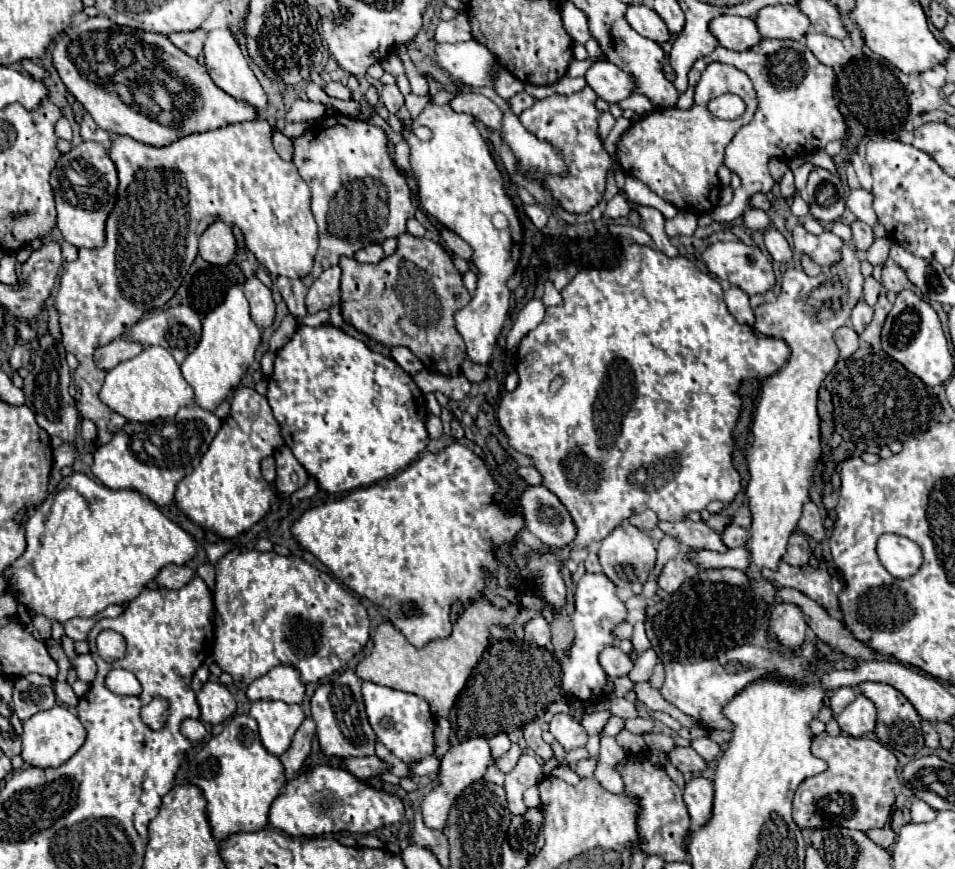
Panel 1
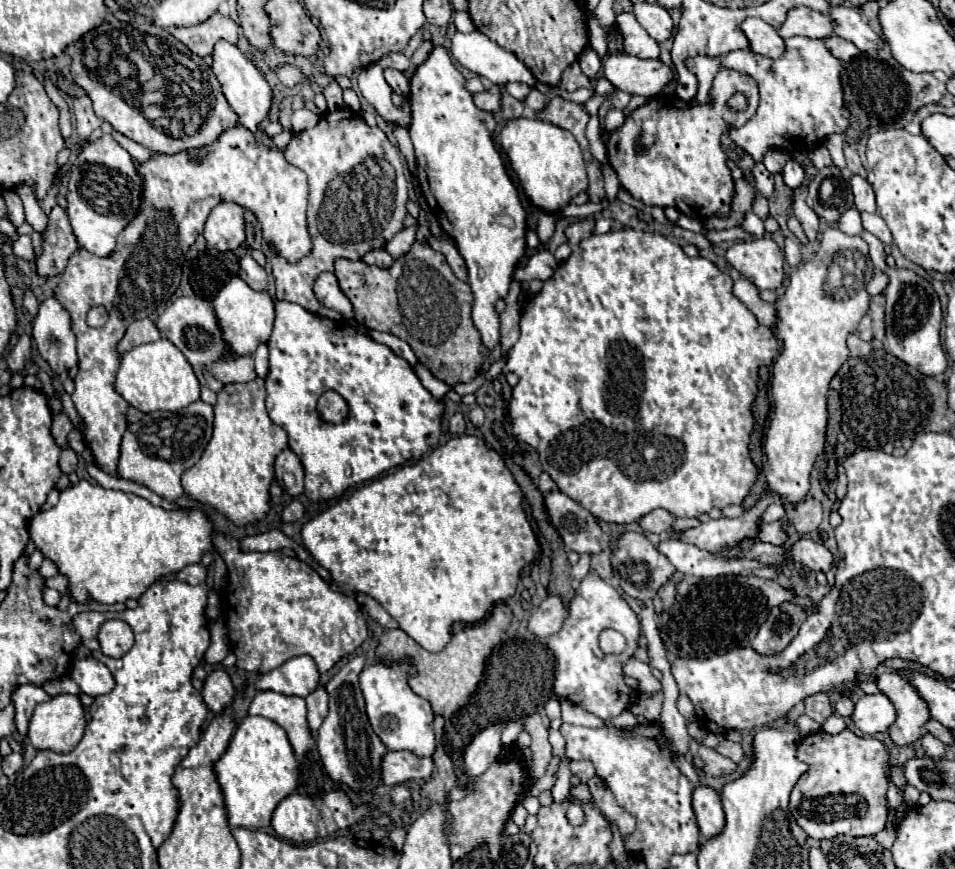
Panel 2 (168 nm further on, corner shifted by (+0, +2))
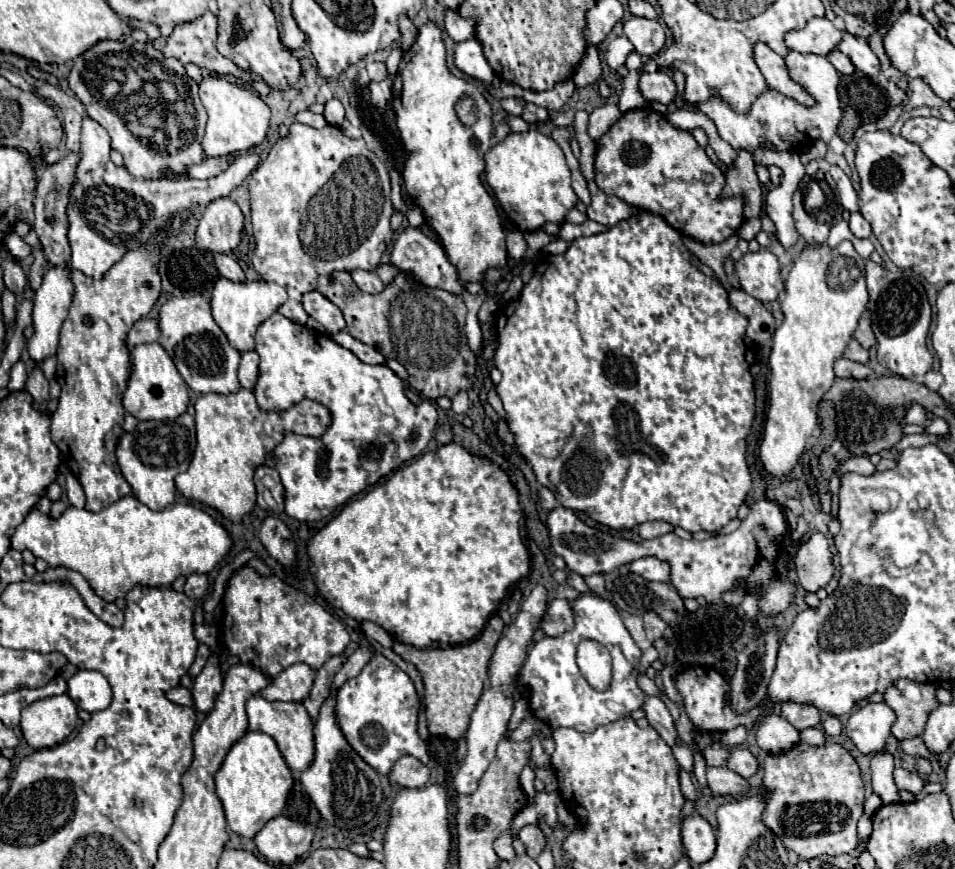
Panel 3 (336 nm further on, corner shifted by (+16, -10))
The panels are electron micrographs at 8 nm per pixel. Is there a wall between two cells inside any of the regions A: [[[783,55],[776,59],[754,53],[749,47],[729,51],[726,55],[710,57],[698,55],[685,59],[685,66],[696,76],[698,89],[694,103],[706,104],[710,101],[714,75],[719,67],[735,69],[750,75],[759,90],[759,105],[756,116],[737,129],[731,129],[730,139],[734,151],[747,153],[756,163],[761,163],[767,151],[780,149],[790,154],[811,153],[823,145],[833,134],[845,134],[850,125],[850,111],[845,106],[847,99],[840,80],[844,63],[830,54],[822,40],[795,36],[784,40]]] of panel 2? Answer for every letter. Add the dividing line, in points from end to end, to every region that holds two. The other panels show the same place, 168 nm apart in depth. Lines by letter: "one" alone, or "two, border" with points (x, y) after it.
A: one

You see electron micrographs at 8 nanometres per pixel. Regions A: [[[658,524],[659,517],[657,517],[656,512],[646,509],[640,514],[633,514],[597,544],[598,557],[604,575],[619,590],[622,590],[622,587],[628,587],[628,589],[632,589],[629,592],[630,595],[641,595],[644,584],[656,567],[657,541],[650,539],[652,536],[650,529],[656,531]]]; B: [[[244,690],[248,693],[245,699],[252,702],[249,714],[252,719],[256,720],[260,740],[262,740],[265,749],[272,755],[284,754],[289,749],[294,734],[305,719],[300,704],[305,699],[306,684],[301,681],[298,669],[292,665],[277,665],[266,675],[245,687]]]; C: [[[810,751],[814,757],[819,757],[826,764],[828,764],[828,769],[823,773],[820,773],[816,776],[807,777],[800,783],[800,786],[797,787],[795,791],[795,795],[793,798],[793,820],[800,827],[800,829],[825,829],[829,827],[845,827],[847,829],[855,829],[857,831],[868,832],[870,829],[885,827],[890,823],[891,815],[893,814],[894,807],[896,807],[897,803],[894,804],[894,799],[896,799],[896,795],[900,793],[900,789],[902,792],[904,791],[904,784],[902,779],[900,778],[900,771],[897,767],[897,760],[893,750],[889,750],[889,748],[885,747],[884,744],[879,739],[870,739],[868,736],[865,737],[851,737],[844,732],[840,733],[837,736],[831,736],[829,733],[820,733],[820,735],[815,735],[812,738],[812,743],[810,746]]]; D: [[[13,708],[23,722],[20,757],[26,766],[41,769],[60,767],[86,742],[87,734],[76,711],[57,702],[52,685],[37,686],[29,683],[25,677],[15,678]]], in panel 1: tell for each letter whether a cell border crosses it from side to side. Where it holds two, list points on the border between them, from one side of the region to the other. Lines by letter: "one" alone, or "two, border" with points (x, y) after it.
A: two, border (627, 519), (638, 528), (644, 529), (649, 533)
B: two, border (252, 702), (260, 699), (274, 699), (299, 704)
C: one
D: two, border (57, 703), (50, 708), (35, 712), (23, 722)

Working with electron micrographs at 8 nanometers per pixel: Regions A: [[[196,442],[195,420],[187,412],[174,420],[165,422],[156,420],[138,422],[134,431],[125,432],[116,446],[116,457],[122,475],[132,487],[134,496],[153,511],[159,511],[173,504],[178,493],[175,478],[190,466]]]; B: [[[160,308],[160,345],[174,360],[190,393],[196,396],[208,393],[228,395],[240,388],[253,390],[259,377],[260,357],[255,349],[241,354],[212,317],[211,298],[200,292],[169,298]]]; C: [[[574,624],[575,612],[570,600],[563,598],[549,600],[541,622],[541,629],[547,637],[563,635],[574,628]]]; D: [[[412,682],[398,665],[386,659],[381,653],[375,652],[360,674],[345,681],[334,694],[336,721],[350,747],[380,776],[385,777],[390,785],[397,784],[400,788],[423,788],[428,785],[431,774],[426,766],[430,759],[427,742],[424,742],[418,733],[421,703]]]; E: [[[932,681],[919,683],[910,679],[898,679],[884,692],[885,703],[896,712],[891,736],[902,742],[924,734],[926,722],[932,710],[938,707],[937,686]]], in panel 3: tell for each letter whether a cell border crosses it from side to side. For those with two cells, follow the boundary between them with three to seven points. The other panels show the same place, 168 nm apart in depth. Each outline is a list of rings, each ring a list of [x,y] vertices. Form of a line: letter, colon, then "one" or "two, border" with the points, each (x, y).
A: one
B: two, border (241, 354), (237, 369), (237, 378), (241, 387)
C: one
D: two, border (425, 764), (414, 755), (404, 754), (385, 777)
E: one

